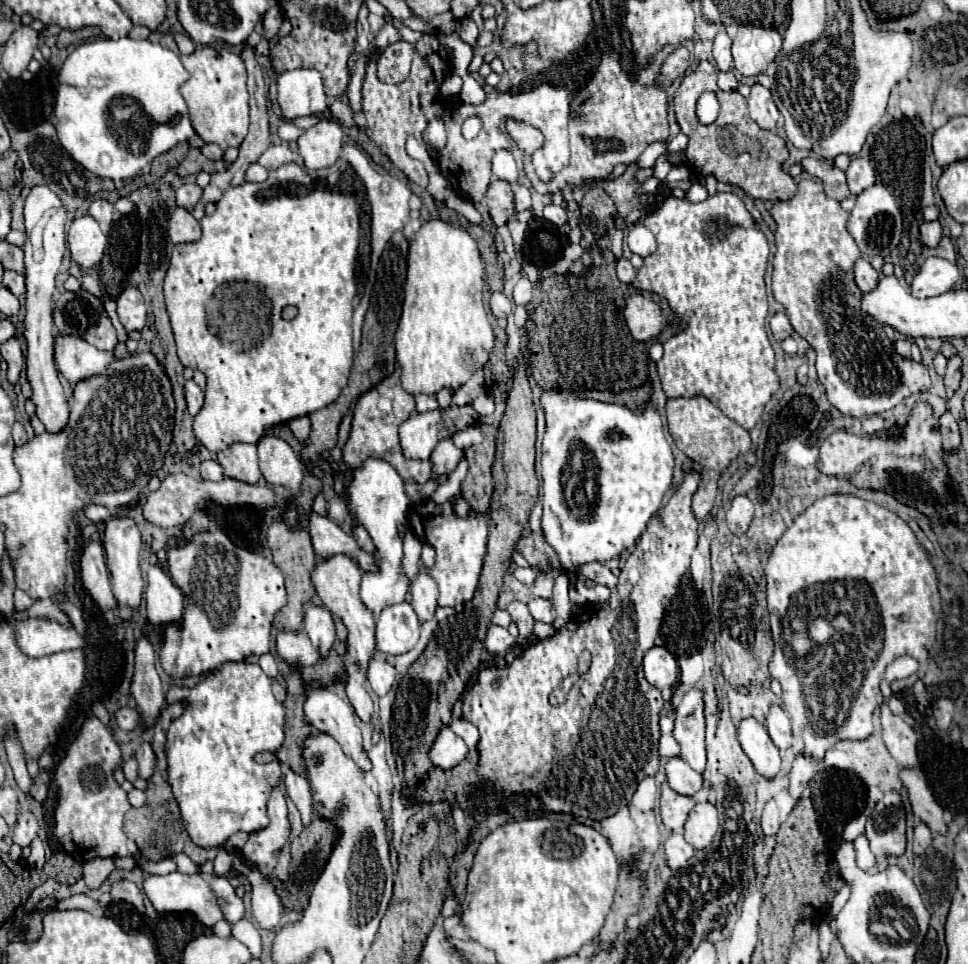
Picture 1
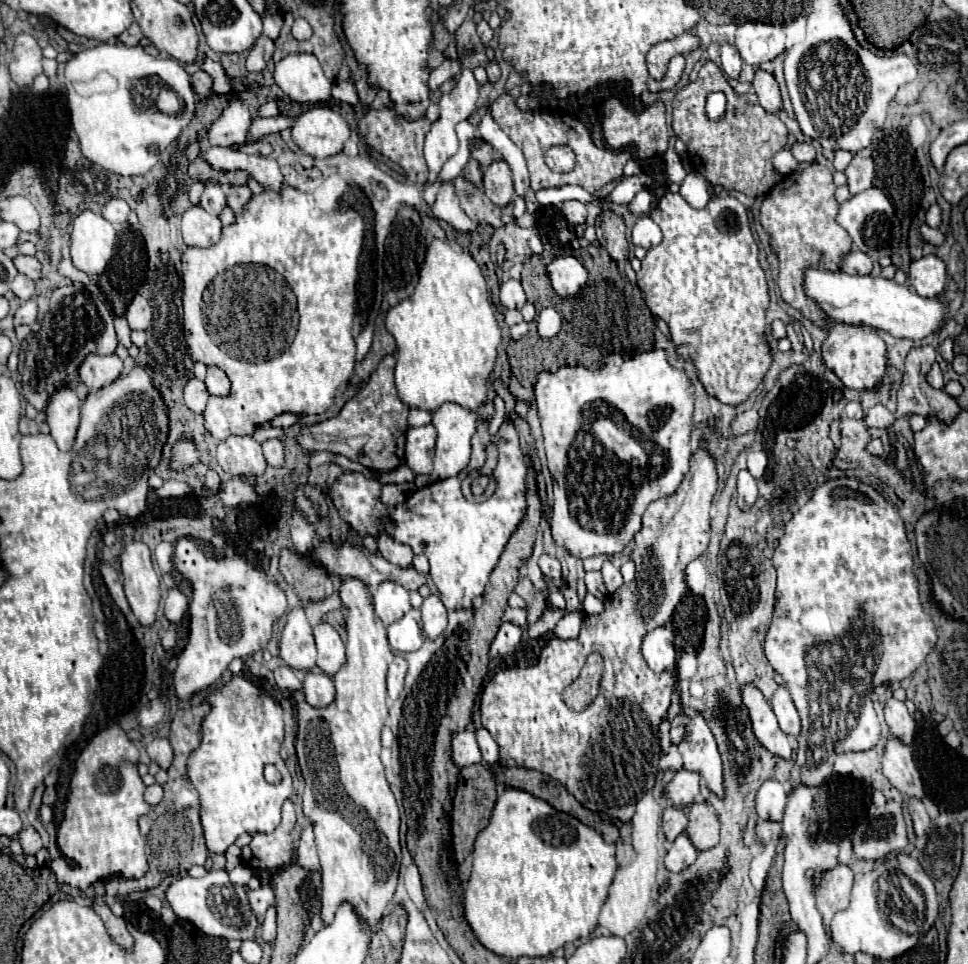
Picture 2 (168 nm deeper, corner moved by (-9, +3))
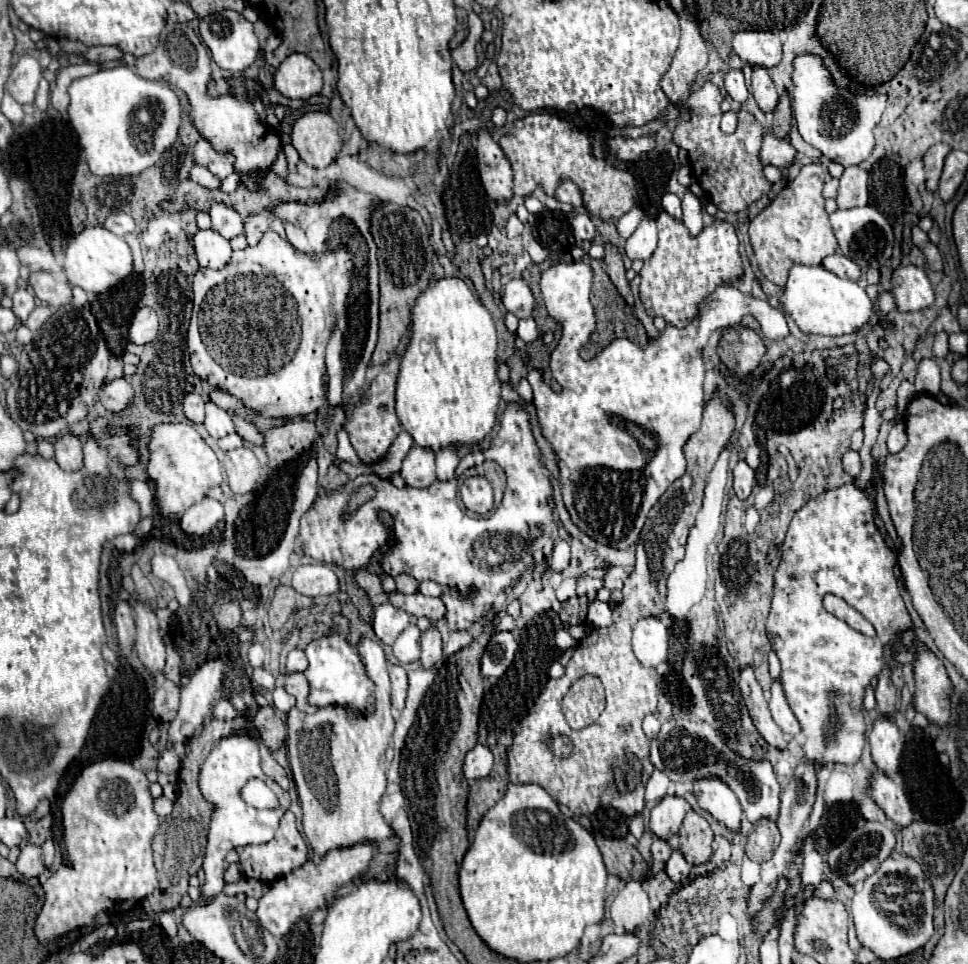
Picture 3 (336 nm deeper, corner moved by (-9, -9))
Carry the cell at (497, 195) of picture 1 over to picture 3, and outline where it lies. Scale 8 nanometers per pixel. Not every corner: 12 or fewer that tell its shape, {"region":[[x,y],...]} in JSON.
{"region":[[478,131],[478,171],[486,193],[506,203],[512,169],[492,133]]}

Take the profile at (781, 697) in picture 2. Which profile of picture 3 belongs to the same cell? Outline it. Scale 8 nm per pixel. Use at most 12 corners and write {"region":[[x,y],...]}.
{"region":[[780,679],[772,681],[770,713],[784,733],[798,735],[794,717]]}

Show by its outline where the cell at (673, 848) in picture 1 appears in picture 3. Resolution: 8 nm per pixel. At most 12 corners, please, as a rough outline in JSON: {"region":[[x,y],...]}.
{"region":[[680,851],[666,861],[666,875],[674,883],[688,879],[692,865]]}

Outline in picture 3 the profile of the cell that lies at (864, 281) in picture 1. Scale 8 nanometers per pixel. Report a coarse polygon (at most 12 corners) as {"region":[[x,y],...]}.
{"region":[[842,253],[822,259],[822,267],[842,279],[858,279],[860,269]]}

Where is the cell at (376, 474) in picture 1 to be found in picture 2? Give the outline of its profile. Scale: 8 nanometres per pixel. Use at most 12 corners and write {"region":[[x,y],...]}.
{"region":[[384,581],[372,589],[384,625],[412,609],[410,591]]}

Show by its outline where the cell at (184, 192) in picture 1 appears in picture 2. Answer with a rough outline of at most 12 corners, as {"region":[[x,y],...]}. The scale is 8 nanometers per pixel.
{"region":[[208,183],[200,207],[220,215],[226,205],[222,185]]}

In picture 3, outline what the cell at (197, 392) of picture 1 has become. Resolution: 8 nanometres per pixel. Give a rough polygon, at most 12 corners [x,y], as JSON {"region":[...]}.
{"region":[[188,393],[182,401],[192,423],[204,423],[204,399]]}

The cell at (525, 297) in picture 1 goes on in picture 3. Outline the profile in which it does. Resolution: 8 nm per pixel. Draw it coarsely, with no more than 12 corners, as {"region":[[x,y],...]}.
{"region":[[534,319],[520,321],[516,335],[532,343],[540,337]]}

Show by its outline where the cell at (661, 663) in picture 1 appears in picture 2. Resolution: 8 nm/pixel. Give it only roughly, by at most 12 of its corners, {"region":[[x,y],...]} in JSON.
{"region":[[650,631],[642,655],[654,673],[674,673],[674,633]]}

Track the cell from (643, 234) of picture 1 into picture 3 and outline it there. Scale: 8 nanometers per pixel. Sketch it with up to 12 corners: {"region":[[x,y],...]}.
{"region":[[642,217],[626,239],[630,259],[646,261],[656,249],[654,219]]}

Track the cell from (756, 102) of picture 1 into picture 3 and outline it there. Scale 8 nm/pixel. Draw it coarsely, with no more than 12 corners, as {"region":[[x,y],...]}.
{"region":[[764,67],[752,71],[752,95],[764,113],[780,95]]}

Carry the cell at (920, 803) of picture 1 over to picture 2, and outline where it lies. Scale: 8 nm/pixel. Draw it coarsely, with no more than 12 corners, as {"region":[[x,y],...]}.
{"region":[[886,743],[882,771],[902,795],[926,797],[914,749]]}

